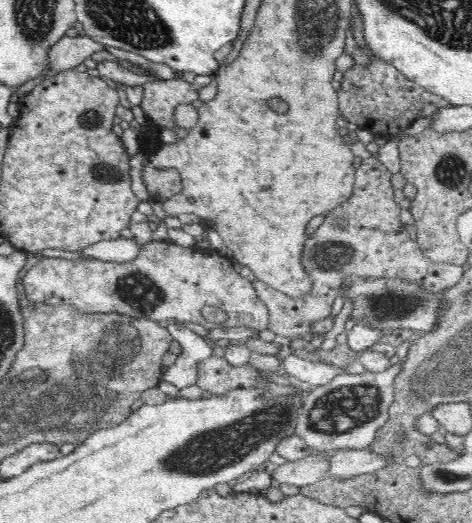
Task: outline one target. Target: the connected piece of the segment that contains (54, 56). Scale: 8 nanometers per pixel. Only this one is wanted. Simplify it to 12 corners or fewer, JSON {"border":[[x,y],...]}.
{"border":[[64,34],[49,49],[47,78],[107,48],[88,36]]}

